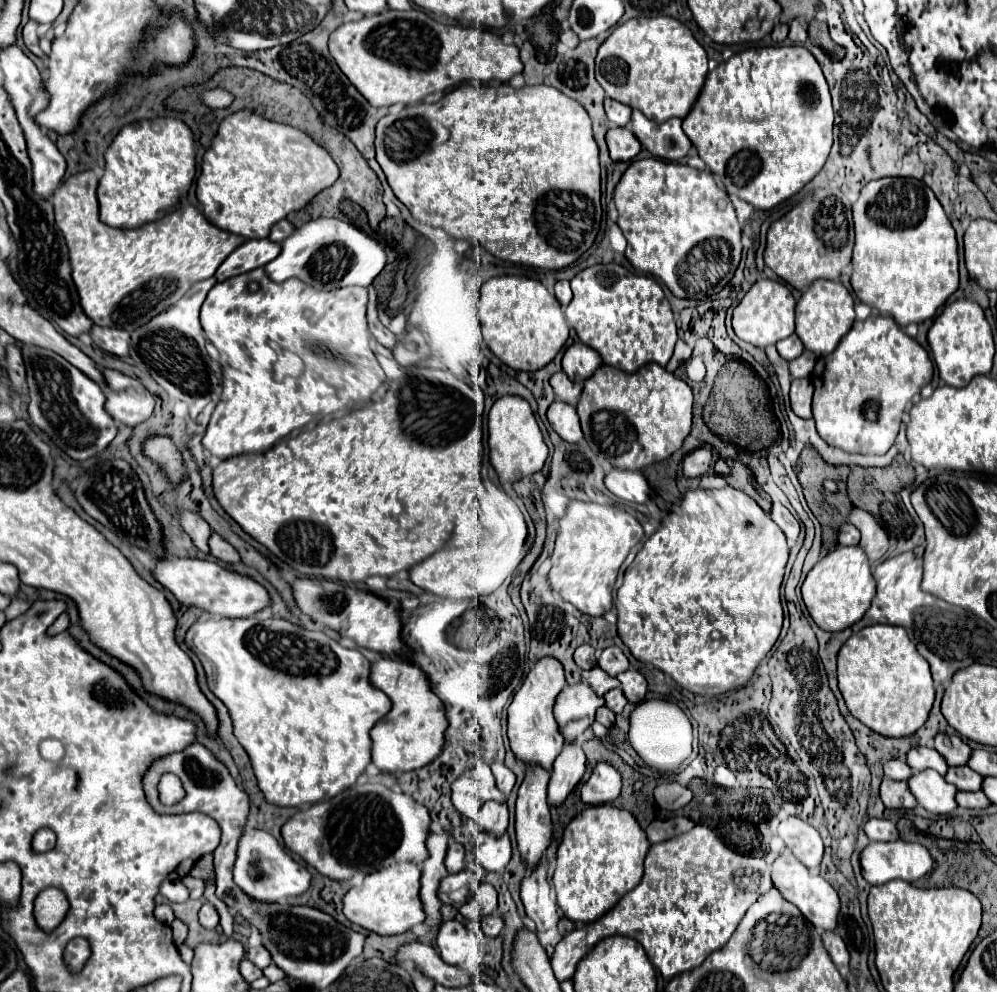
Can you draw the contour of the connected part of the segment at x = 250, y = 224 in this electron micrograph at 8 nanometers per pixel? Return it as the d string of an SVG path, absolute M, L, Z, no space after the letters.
M243 110L227 116L221 122L211 148L205 152L201 176L197 178L197 200L203 206L205 218L209 218L209 222L219 226L221 230L239 234L249 240L267 238L275 222L283 220L289 212L305 208L313 196L333 186L337 178L339 178L337 164L323 150L323 146L319 146L309 134L289 124L265 120L259 114Z

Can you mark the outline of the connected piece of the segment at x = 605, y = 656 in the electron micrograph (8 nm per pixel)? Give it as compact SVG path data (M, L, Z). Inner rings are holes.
M609 646L609 648L605 648L605 650L601 652L597 664L599 664L601 670L609 672L611 676L617 676L617 674L621 674L621 672L625 672L625 670L629 668L629 660L627 660L627 656L625 656L617 646Z

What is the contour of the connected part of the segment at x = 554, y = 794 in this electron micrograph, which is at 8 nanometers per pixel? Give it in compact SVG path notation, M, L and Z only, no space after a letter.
M565 742L549 780L549 804L561 804L585 774L585 754L577 742Z

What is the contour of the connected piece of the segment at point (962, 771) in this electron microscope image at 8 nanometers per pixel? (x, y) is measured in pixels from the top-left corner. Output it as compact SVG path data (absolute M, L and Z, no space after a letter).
M957 766L957 768L949 768L945 774L945 780L953 786L957 786L957 790L979 790L981 788L981 774L973 772L969 766Z

